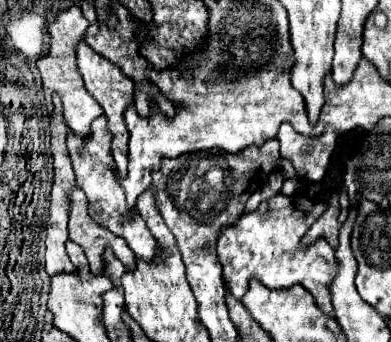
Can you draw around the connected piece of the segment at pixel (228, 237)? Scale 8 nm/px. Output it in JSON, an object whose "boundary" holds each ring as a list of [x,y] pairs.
{"boundary":[[[277,194],[271,200],[261,202],[255,212],[243,214],[233,226],[229,226],[217,240],[217,256],[231,294],[235,298],[243,298],[247,292],[247,282],[251,278],[269,288],[287,288],[301,284],[313,294],[319,310],[333,318],[335,312],[331,304],[329,284],[337,276],[335,250],[325,240],[317,240],[313,246],[301,248],[301,238],[325,208],[327,204],[323,202]]]}

